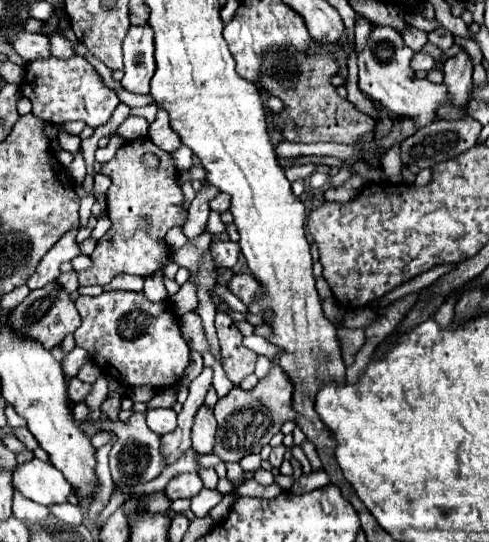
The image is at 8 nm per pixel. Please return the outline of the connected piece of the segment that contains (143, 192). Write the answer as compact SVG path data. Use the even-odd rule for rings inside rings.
M133 139L127 141L109 163L103 163L101 173L109 175L113 181L107 191L107 215L111 219L111 229L103 235L91 255L93 267L79 271L79 285L103 287L117 273L151 277L167 257L167 231L175 225L183 227L187 221L183 191L177 185L179 171L175 167L175 161L171 153L159 149L151 139ZM147 151L159 155L159 169L147 169L141 163L141 155Z

